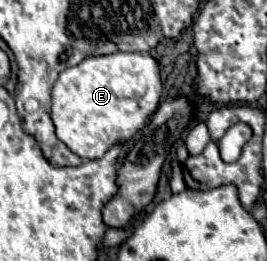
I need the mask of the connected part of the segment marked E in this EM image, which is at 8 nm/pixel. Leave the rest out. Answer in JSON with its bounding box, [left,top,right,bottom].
[51,53,163,159]

